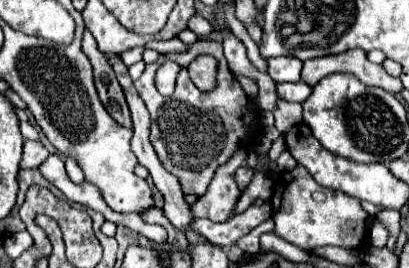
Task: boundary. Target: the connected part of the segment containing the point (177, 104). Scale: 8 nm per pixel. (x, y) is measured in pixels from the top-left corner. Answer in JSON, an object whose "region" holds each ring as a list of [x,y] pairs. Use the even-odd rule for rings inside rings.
{"region":[[[200,39],[186,53],[160,55],[156,63],[146,65],[140,79],[134,81],[134,87],[150,111],[150,117],[152,117],[150,141],[158,153],[158,159],[174,177],[178,177],[184,193],[204,195],[210,179],[214,177],[216,167],[226,163],[240,145],[248,145],[252,141],[252,137],[258,135],[258,131],[252,129],[252,113],[246,107],[250,99],[246,97],[246,93],[242,91],[238,81],[234,85],[232,73],[222,55],[222,47],[216,41]],[[202,53],[212,55],[218,61],[214,91],[200,91],[190,81],[186,69],[182,69],[176,79],[174,95],[162,97],[154,83],[158,67],[166,61],[176,61],[176,63],[180,63],[180,67],[186,67],[192,59],[196,59]]]}

